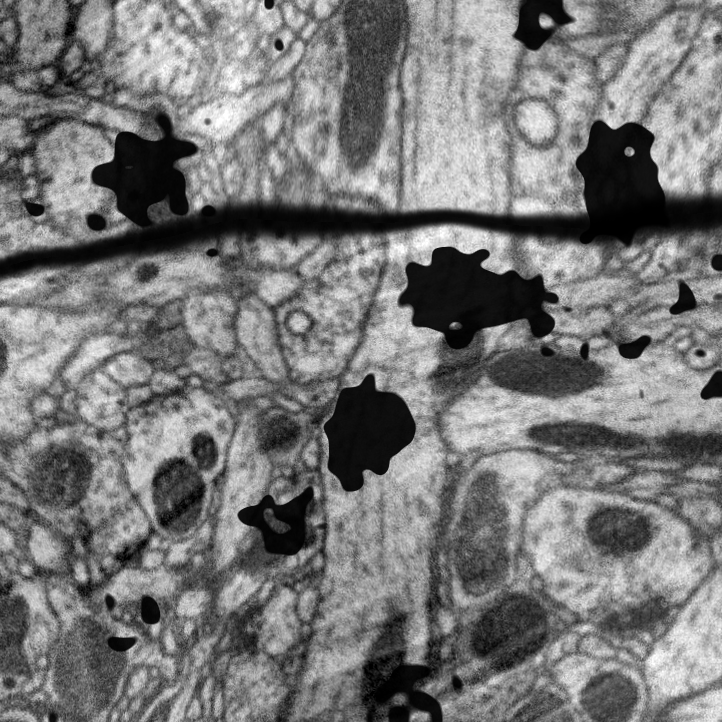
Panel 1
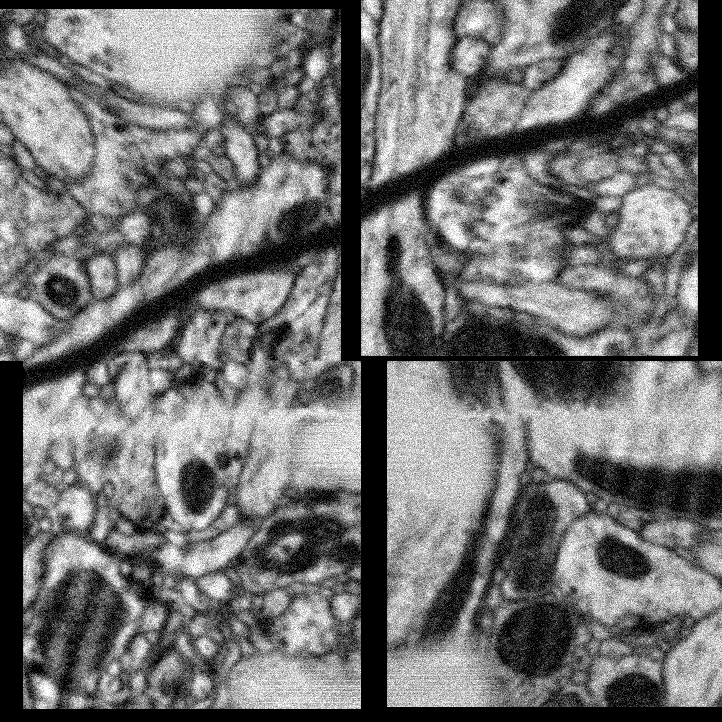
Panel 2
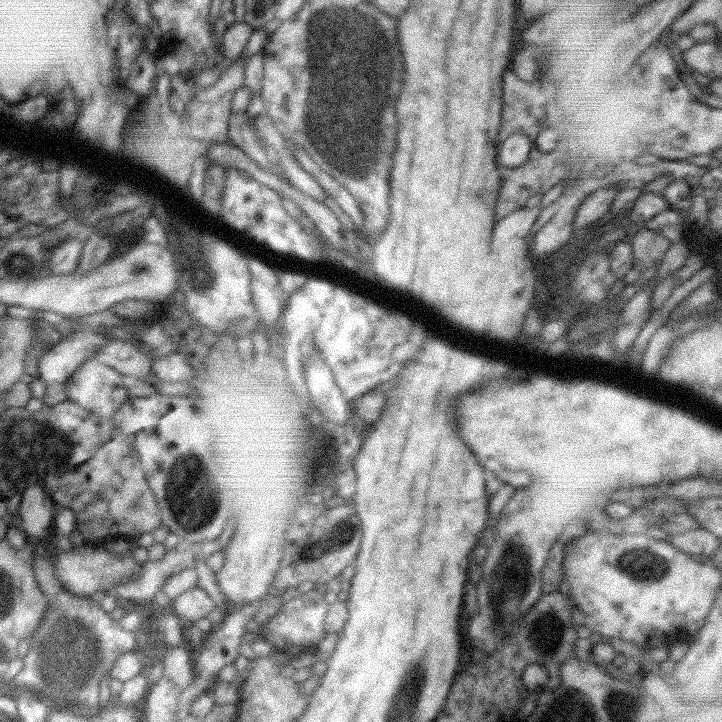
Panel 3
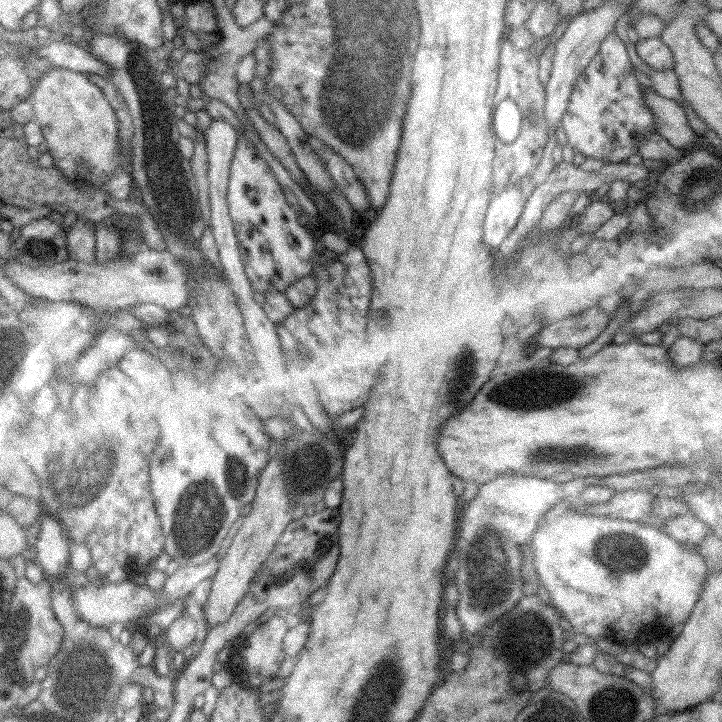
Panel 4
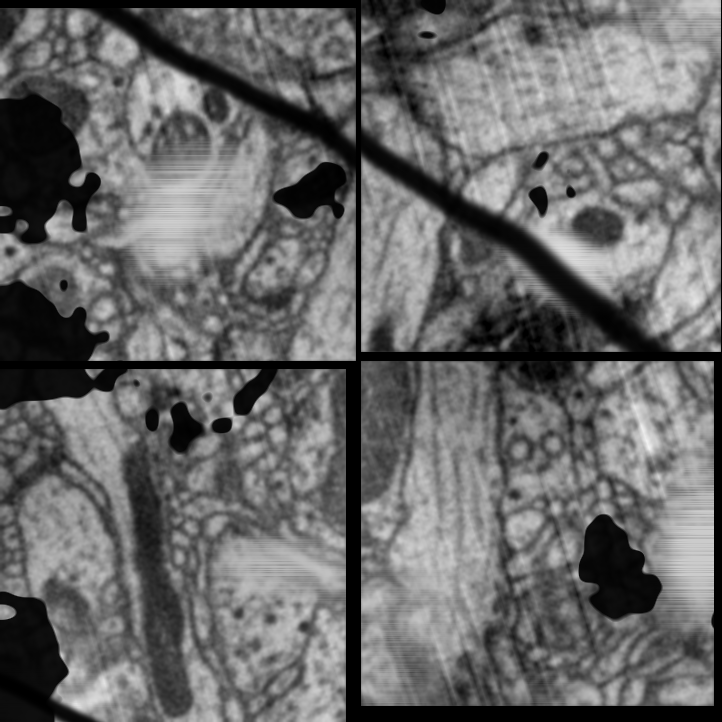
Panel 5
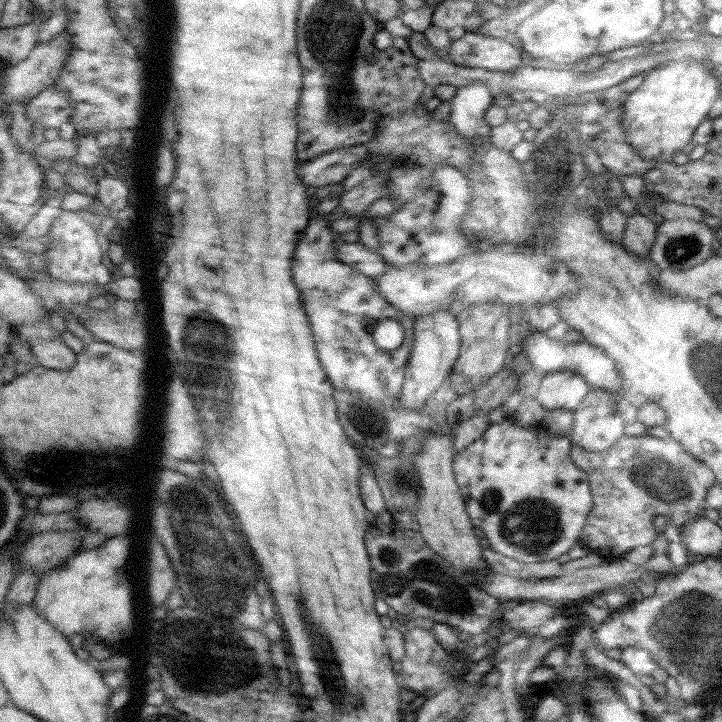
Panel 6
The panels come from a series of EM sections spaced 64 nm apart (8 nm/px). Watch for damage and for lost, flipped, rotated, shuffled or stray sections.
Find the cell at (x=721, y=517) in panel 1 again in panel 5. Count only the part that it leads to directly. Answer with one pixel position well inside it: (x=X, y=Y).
(x=646, y=192)

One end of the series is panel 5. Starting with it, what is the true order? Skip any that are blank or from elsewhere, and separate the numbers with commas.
5, 3, 4, 1, 6, 2

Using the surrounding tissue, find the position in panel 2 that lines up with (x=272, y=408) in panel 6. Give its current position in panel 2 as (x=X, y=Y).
(x=421, y=385)

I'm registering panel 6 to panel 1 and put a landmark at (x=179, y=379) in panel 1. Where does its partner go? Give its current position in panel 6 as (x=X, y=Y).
(x=509, y=414)

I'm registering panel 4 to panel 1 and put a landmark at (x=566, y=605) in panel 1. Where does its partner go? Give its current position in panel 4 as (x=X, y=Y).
(x=572, y=620)

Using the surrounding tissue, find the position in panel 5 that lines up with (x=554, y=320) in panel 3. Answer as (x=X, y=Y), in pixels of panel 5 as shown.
(x=535, y=642)

